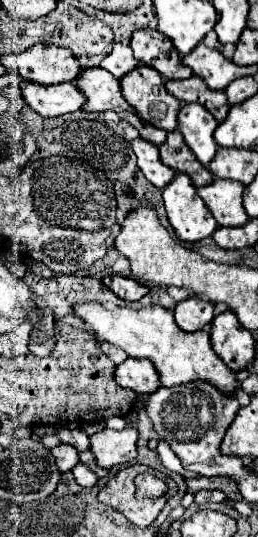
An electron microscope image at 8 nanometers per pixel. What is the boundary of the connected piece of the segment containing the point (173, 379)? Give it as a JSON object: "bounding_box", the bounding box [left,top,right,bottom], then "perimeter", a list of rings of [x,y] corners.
{"bounding_box":[75,304,239,396],"perimeter":[[[81,304],[75,306],[75,314],[91,326],[91,330],[99,340],[107,340],[123,348],[133,358],[149,358],[155,364],[163,386],[177,386],[205,380],[225,396],[233,396],[233,392],[239,390],[239,380],[235,378],[235,372],[229,370],[213,352],[209,332],[205,330],[197,330],[191,334],[183,332],[175,324],[173,312],[169,312],[167,308],[153,306],[141,310],[133,308],[107,310],[101,304]]]}

